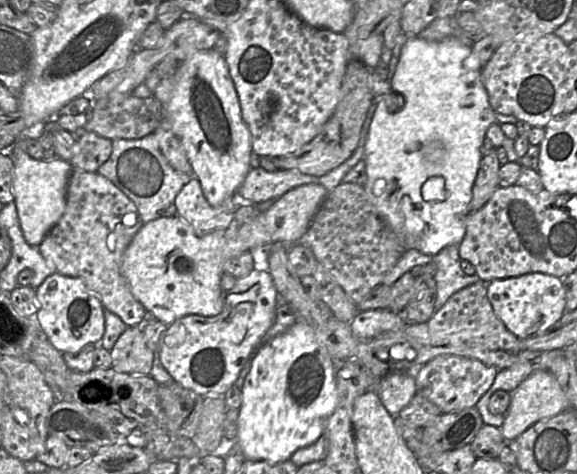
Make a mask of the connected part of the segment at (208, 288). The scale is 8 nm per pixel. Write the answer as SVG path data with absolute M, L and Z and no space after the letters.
M320 184L298 186L240 227L233 218L225 230L205 236L197 236L178 215L149 221L143 224L124 251L121 273L131 293L146 311L167 326L188 315L216 316L223 308L224 292L220 281L224 263L244 252L264 251L276 243L299 242L328 193Z

